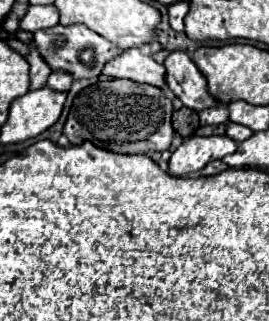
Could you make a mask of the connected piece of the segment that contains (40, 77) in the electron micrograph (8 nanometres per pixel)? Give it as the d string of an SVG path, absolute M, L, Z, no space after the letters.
M29 45L29 57L27 57L27 61L29 61L29 65L31 65L31 69L29 69L29 79L31 79L31 91L33 89L43 89L45 85L47 85L47 77L49 77L49 73L51 73L51 69L45 65L45 61L41 61L39 57L37 57L37 49L33 49L33 45Z

